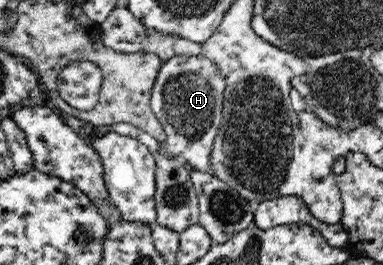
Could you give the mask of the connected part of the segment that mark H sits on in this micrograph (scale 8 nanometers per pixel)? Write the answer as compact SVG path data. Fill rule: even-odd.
M175 56L159 69L150 96L157 121L163 125L165 150L184 160L191 168L211 173L210 154L222 125L225 79L205 56Z

